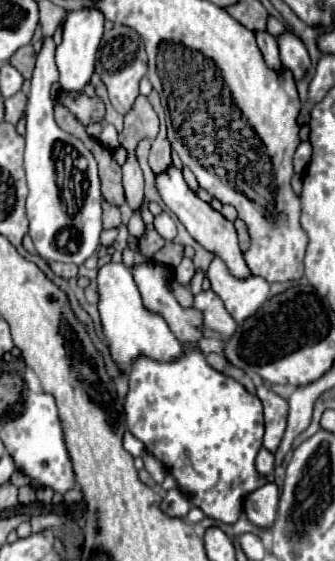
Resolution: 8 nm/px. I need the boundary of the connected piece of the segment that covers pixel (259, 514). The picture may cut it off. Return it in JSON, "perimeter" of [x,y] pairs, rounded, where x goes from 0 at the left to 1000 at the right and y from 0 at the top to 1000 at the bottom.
{"perimeter":[[[794,861],[788,868],[746,879],[728,893],[734,922],[776,943],[812,939],[824,907],[830,907],[830,868],[818,861]]]}

